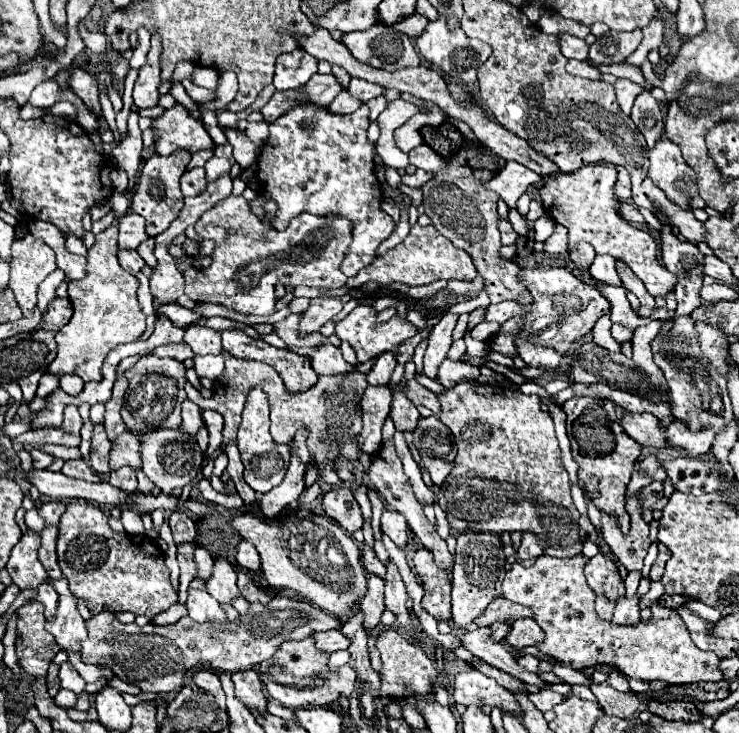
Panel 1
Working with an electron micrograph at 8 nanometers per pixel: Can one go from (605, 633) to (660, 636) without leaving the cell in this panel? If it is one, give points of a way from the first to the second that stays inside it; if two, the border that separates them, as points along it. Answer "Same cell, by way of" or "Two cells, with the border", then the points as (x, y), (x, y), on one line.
Same cell, by way of (633, 635)

